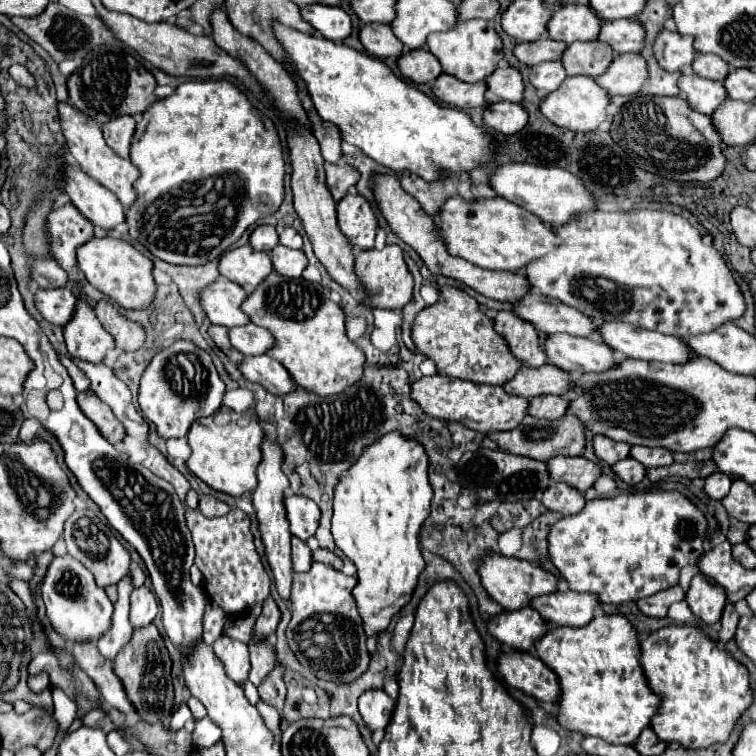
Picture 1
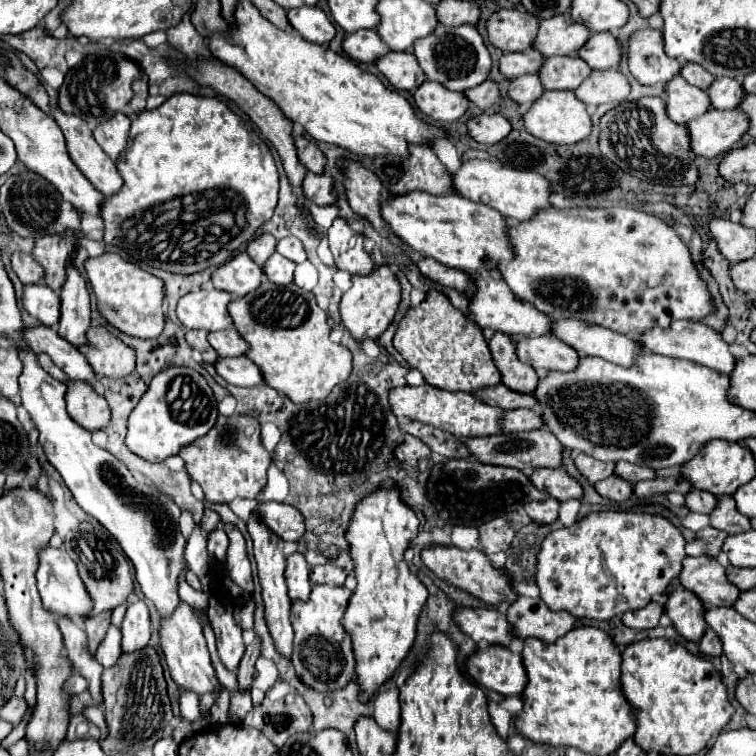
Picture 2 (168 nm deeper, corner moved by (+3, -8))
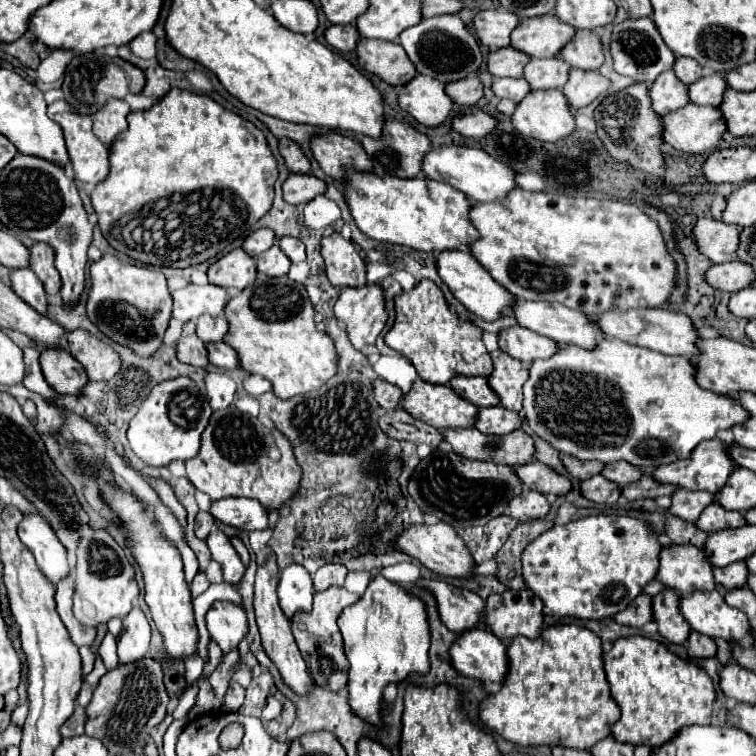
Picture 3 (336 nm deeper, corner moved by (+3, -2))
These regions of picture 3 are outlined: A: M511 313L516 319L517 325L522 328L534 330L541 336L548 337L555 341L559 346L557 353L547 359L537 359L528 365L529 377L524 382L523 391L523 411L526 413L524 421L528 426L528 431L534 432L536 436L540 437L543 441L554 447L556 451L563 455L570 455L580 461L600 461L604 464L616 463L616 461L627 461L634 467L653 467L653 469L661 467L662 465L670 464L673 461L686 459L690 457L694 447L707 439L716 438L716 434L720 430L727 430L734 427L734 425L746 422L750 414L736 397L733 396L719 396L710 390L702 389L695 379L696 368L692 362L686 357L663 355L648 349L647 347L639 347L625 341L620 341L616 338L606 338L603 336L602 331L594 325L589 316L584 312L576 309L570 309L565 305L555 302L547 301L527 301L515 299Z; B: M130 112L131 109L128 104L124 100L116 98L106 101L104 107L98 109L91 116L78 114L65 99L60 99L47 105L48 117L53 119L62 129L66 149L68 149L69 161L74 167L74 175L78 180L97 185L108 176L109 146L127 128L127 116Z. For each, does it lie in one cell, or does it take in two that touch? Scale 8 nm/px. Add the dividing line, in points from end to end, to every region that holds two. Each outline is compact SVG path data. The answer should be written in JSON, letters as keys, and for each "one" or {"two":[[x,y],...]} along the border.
{"A":{"two":[[603,336],[592,348],[583,348],[571,343],[558,345]]},"B":{"two":[[91,116],[93,133],[108,146]]}}

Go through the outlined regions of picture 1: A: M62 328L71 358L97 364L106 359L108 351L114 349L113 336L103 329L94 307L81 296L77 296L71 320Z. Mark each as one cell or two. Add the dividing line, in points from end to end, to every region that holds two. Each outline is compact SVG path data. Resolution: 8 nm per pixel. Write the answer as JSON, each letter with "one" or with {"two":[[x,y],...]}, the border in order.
{"A":"one"}

